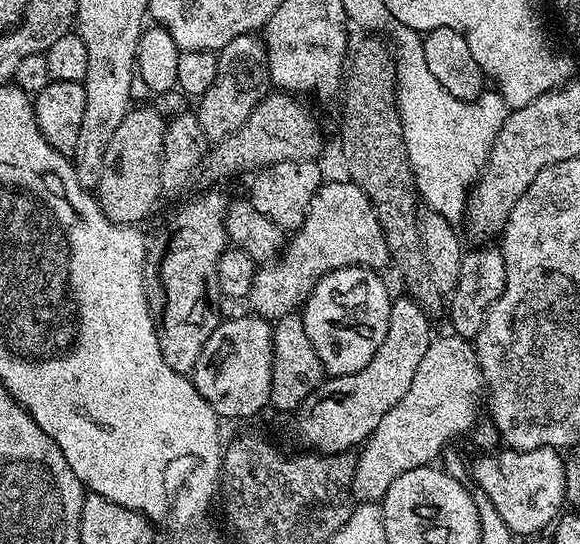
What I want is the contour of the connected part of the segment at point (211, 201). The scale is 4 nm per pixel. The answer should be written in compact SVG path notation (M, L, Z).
M202 192L192 197L166 228L166 245L158 260L158 280L162 283L158 341L164 362L183 374L193 373L204 342L208 342L212 330L216 330L224 316L218 291L218 263L228 247L227 203L228 196L222 192Z

